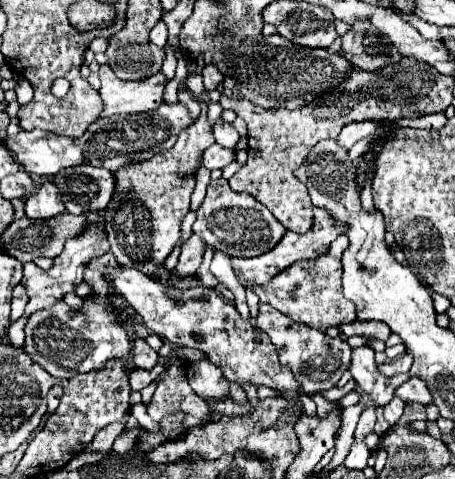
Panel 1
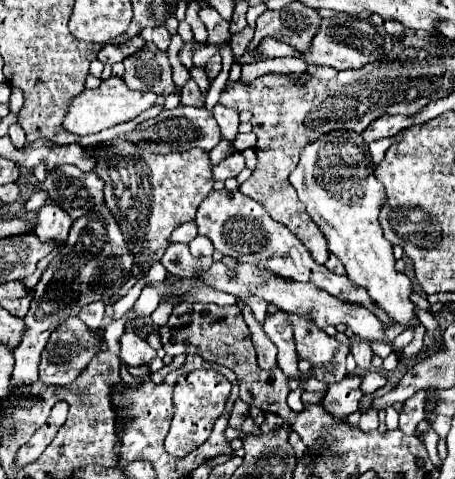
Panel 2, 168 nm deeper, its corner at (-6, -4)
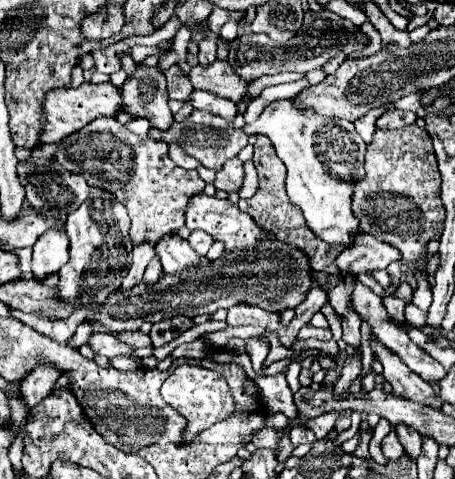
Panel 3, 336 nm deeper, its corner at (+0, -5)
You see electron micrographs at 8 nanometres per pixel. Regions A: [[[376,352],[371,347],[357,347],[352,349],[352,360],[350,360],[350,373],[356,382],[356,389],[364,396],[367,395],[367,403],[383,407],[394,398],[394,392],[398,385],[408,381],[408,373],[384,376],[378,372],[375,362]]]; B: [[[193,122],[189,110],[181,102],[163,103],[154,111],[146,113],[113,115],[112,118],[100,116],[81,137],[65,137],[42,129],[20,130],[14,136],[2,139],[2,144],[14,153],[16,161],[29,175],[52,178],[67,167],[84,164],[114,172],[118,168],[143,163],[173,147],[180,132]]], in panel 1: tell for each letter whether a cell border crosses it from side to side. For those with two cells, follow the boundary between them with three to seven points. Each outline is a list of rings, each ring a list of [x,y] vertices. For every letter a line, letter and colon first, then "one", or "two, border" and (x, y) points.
A: one
B: one

